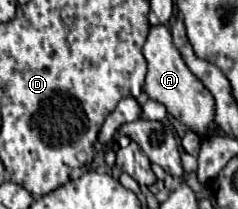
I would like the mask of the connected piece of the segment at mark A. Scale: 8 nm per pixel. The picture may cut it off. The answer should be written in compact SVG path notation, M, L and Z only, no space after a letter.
M166 25L150 27L150 35L142 51L148 61L148 73L144 81L144 91L148 93L148 97L162 103L174 119L178 119L188 131L200 135L202 139L208 137L208 133L216 131L216 101L212 99L212 93L200 83L200 79L196 79L196 75L192 75L192 71L186 67L180 51L172 43L170 29Z

